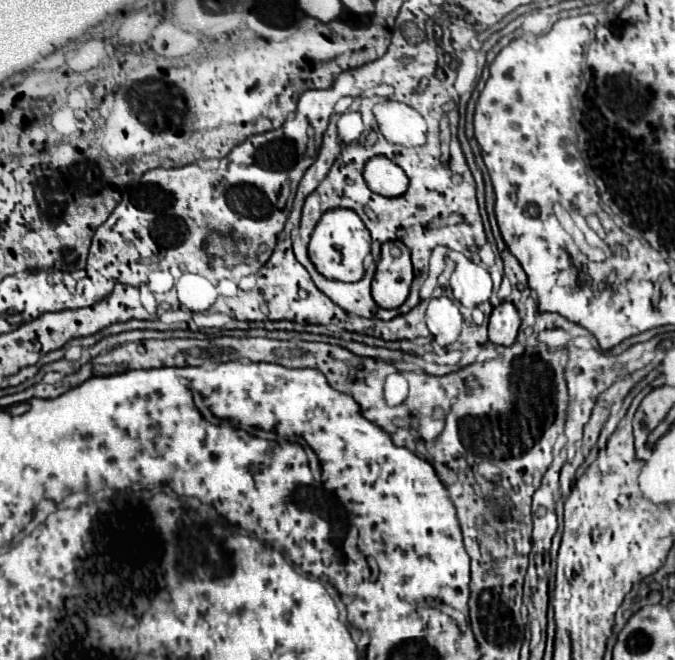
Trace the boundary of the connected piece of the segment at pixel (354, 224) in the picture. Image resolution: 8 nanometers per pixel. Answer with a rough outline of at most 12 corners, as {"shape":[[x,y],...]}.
{"shape":[[354,210],[326,212],[310,238],[316,270],[364,276],[370,232]]}

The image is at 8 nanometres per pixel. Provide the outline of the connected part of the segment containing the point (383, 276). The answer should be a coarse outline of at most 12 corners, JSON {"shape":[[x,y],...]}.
{"shape":[[382,244],[372,280],[380,308],[398,308],[412,284],[410,252]]}

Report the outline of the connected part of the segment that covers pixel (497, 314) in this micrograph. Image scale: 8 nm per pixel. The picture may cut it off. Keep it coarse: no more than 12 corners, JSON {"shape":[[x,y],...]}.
{"shape":[[514,304],[492,310],[488,338],[500,346],[514,344],[520,316]]}

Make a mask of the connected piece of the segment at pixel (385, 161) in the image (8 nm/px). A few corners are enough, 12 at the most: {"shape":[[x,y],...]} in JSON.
{"shape":[[386,156],[364,166],[368,188],[380,196],[402,196],[404,170]]}

